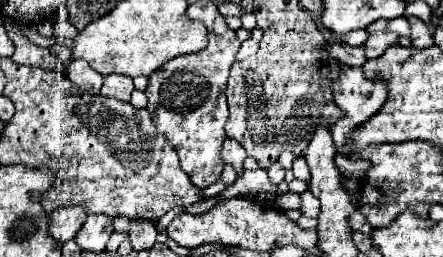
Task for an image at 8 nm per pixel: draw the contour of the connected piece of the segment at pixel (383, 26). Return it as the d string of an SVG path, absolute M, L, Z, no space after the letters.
M397 17L397 19L381 19L381 21L375 21L373 25L369 25L369 33L375 33L375 31L393 31L397 35L405 35L409 37L411 35L411 27L409 27L409 21L407 17Z

